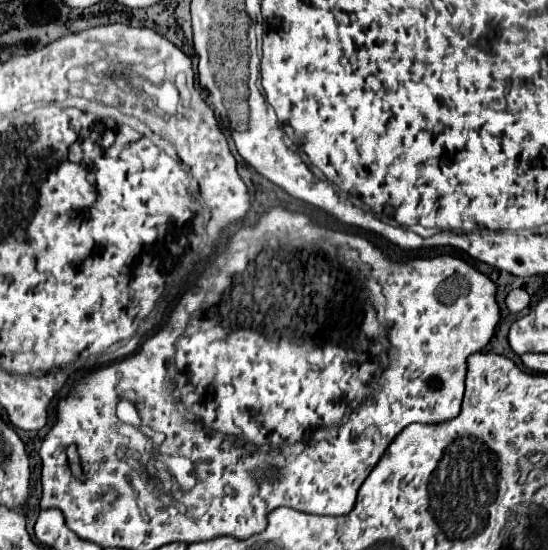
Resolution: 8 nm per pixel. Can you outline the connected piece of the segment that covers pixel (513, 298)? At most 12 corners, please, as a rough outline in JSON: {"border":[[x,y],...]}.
{"border":[[514,289],[506,297],[506,307],[518,313],[530,297],[524,289]]}

